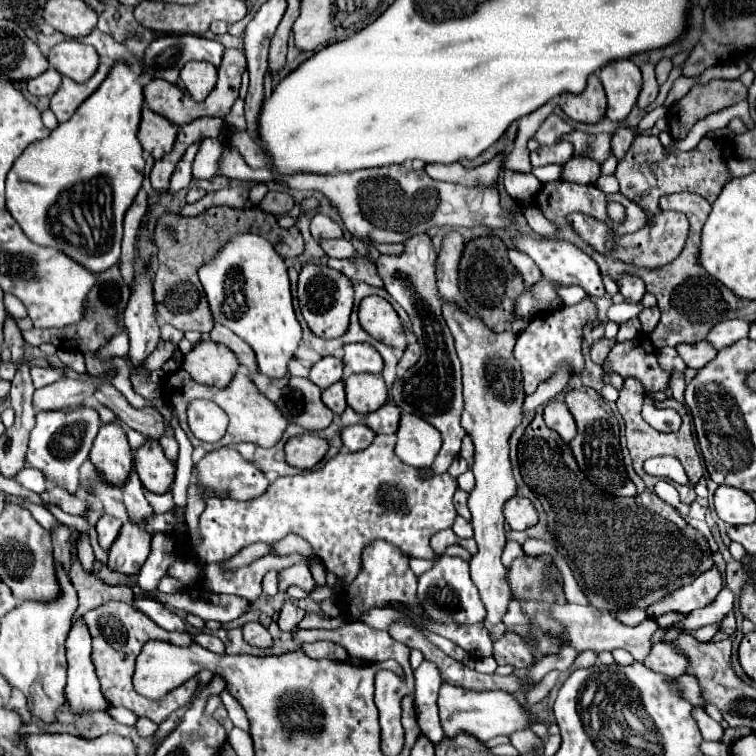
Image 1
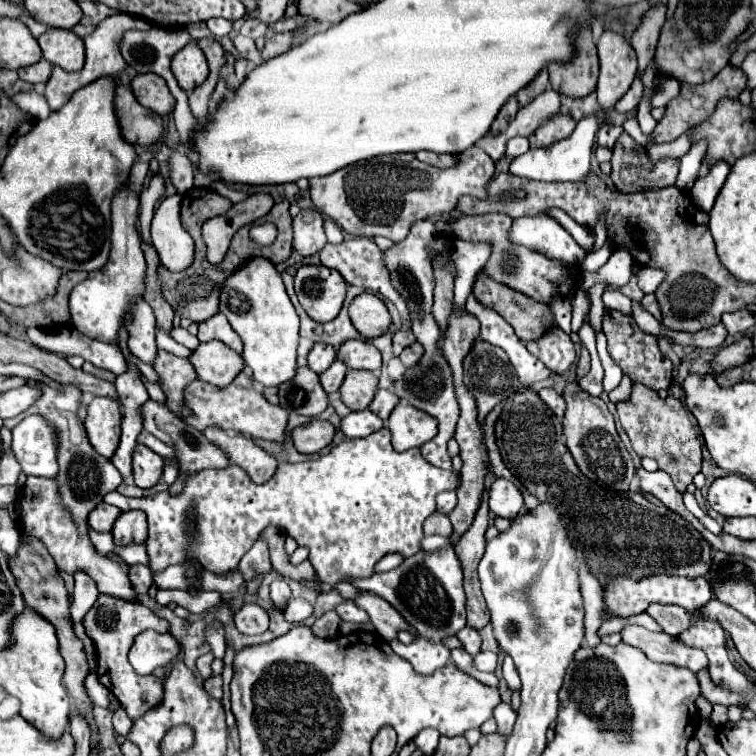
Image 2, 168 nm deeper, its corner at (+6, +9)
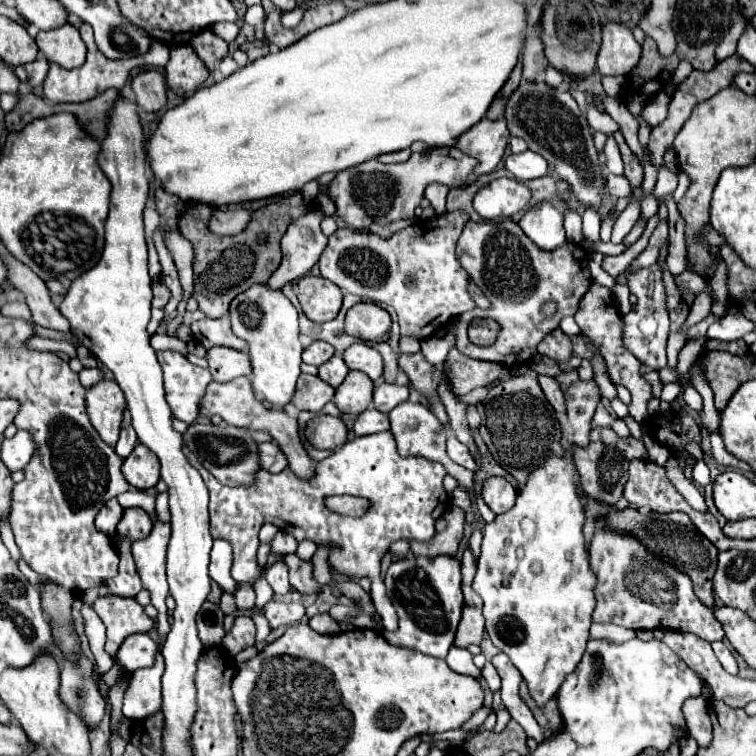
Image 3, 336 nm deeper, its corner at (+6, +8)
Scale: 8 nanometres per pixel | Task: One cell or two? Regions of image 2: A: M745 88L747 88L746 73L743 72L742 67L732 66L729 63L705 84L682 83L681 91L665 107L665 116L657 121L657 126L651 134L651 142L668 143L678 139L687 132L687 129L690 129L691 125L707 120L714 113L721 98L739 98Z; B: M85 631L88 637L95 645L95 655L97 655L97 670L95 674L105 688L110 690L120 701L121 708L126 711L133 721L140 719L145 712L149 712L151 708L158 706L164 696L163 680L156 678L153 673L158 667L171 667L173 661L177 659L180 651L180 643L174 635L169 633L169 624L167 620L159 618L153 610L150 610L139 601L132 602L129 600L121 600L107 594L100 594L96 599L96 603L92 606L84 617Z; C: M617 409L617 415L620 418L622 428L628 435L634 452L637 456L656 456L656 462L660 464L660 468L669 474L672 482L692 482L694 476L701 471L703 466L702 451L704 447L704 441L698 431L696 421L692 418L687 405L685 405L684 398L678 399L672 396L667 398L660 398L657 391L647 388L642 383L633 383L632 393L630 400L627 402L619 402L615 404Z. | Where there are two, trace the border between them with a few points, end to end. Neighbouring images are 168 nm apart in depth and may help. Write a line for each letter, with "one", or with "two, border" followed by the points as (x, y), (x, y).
A: one
B: two, border (168, 633), (145, 629), (132, 641), (127, 652), (127, 660), (138, 674), (152, 674)
C: one

